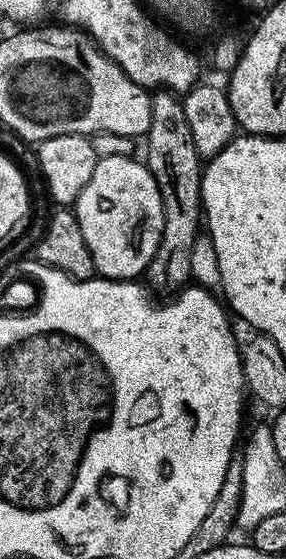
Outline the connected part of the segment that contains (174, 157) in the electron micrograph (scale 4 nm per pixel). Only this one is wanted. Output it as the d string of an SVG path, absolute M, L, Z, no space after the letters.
M164 88L152 91L151 128L143 136L144 142L146 154L143 155L143 161L149 167L151 176L159 188L163 204L163 232L159 248L155 248L155 256L145 269L143 278L150 291L158 295L165 294L161 296L169 296L180 291L192 279L191 244L195 244L203 226L201 209L203 159L195 148L195 140L187 124L185 103L173 91Z

